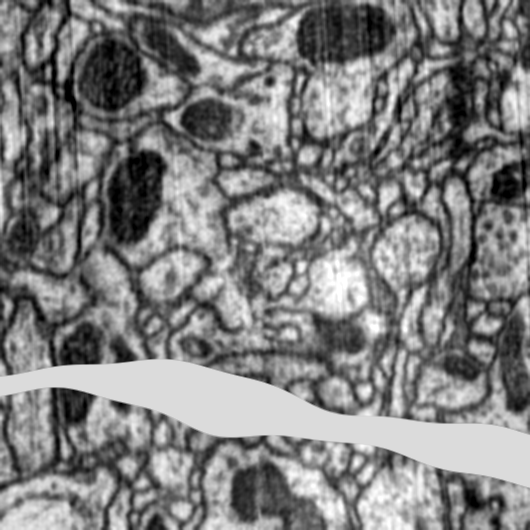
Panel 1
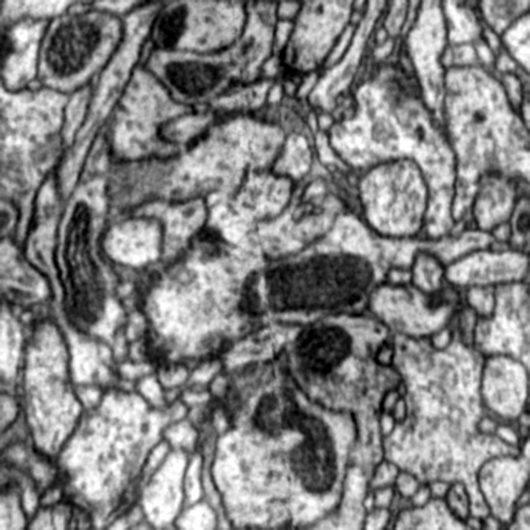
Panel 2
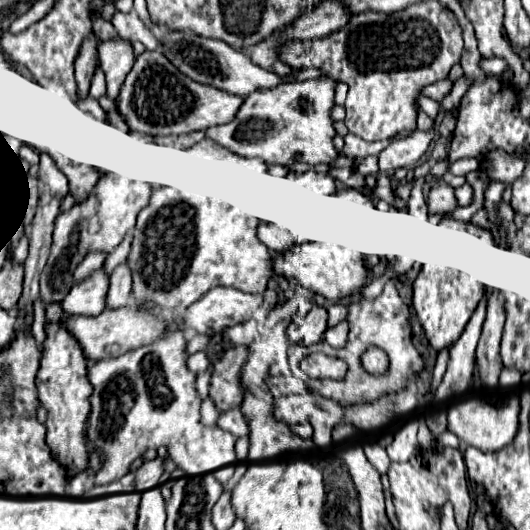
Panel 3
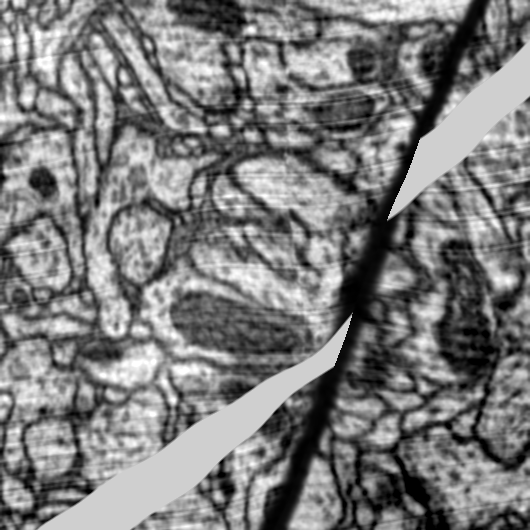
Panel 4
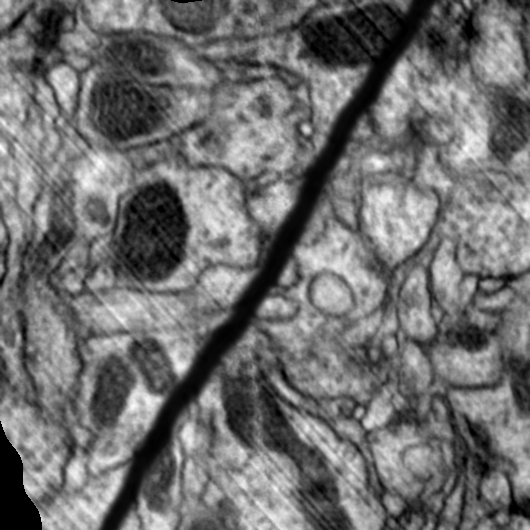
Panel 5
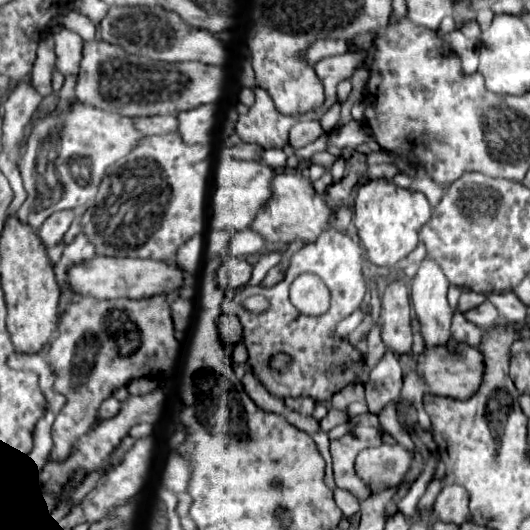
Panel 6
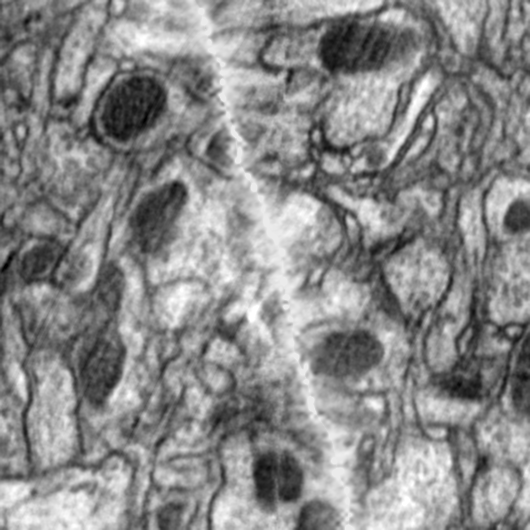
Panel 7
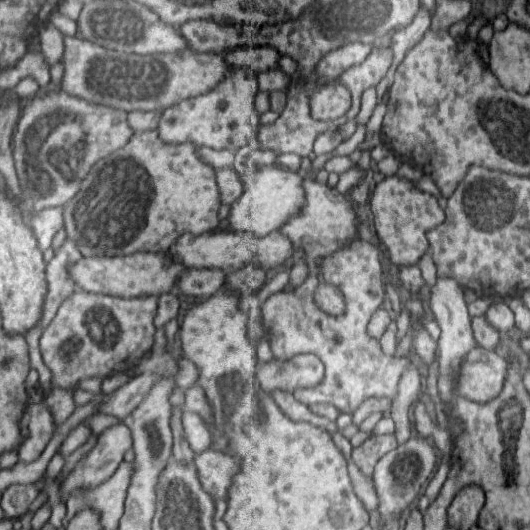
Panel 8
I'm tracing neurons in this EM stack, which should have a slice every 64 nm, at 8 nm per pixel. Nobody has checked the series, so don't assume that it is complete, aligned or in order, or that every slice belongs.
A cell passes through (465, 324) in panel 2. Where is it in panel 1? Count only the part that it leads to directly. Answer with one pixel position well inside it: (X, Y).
(457, 495)

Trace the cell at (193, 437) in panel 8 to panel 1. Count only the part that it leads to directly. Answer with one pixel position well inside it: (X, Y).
(182, 510)

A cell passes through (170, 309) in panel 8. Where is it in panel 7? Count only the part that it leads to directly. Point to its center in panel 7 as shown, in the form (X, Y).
(170, 348)

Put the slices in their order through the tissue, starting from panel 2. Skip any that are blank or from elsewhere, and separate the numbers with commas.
2, 4, 7, 1, 3, 5, 6, 8

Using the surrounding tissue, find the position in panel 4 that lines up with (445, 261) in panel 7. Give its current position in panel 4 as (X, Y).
(112, 225)

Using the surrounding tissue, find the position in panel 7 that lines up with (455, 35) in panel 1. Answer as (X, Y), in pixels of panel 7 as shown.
(477, 52)

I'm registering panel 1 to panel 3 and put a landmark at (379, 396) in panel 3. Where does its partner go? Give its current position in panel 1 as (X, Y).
(341, 341)

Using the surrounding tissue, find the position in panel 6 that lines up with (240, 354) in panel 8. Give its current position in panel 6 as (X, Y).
(216, 348)

